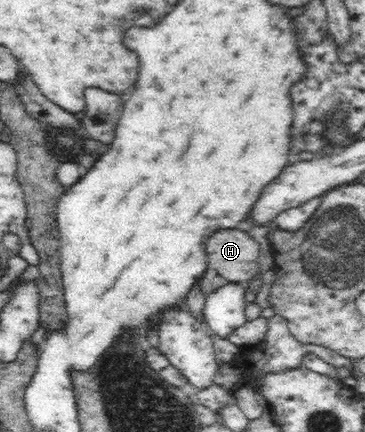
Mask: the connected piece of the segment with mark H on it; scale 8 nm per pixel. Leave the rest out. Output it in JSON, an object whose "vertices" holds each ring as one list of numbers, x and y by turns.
{"vertices":[[235,229,217,231,209,237,208,268,235,284,246,284,259,275,259,243,248,232]]}

